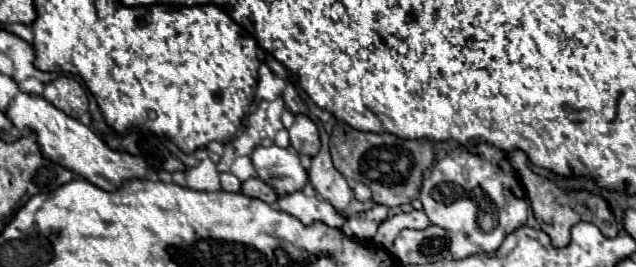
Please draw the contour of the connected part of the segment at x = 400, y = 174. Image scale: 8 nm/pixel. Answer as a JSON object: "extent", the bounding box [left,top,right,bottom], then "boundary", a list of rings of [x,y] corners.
{"extent":[330,123,434,207],"boundary":[[[338,123],[330,135],[330,153],[334,167],[352,181],[360,181],[372,191],[372,201],[398,207],[418,199],[422,177],[434,163],[432,143],[428,139],[402,139],[390,133],[364,133],[346,123]]]}

